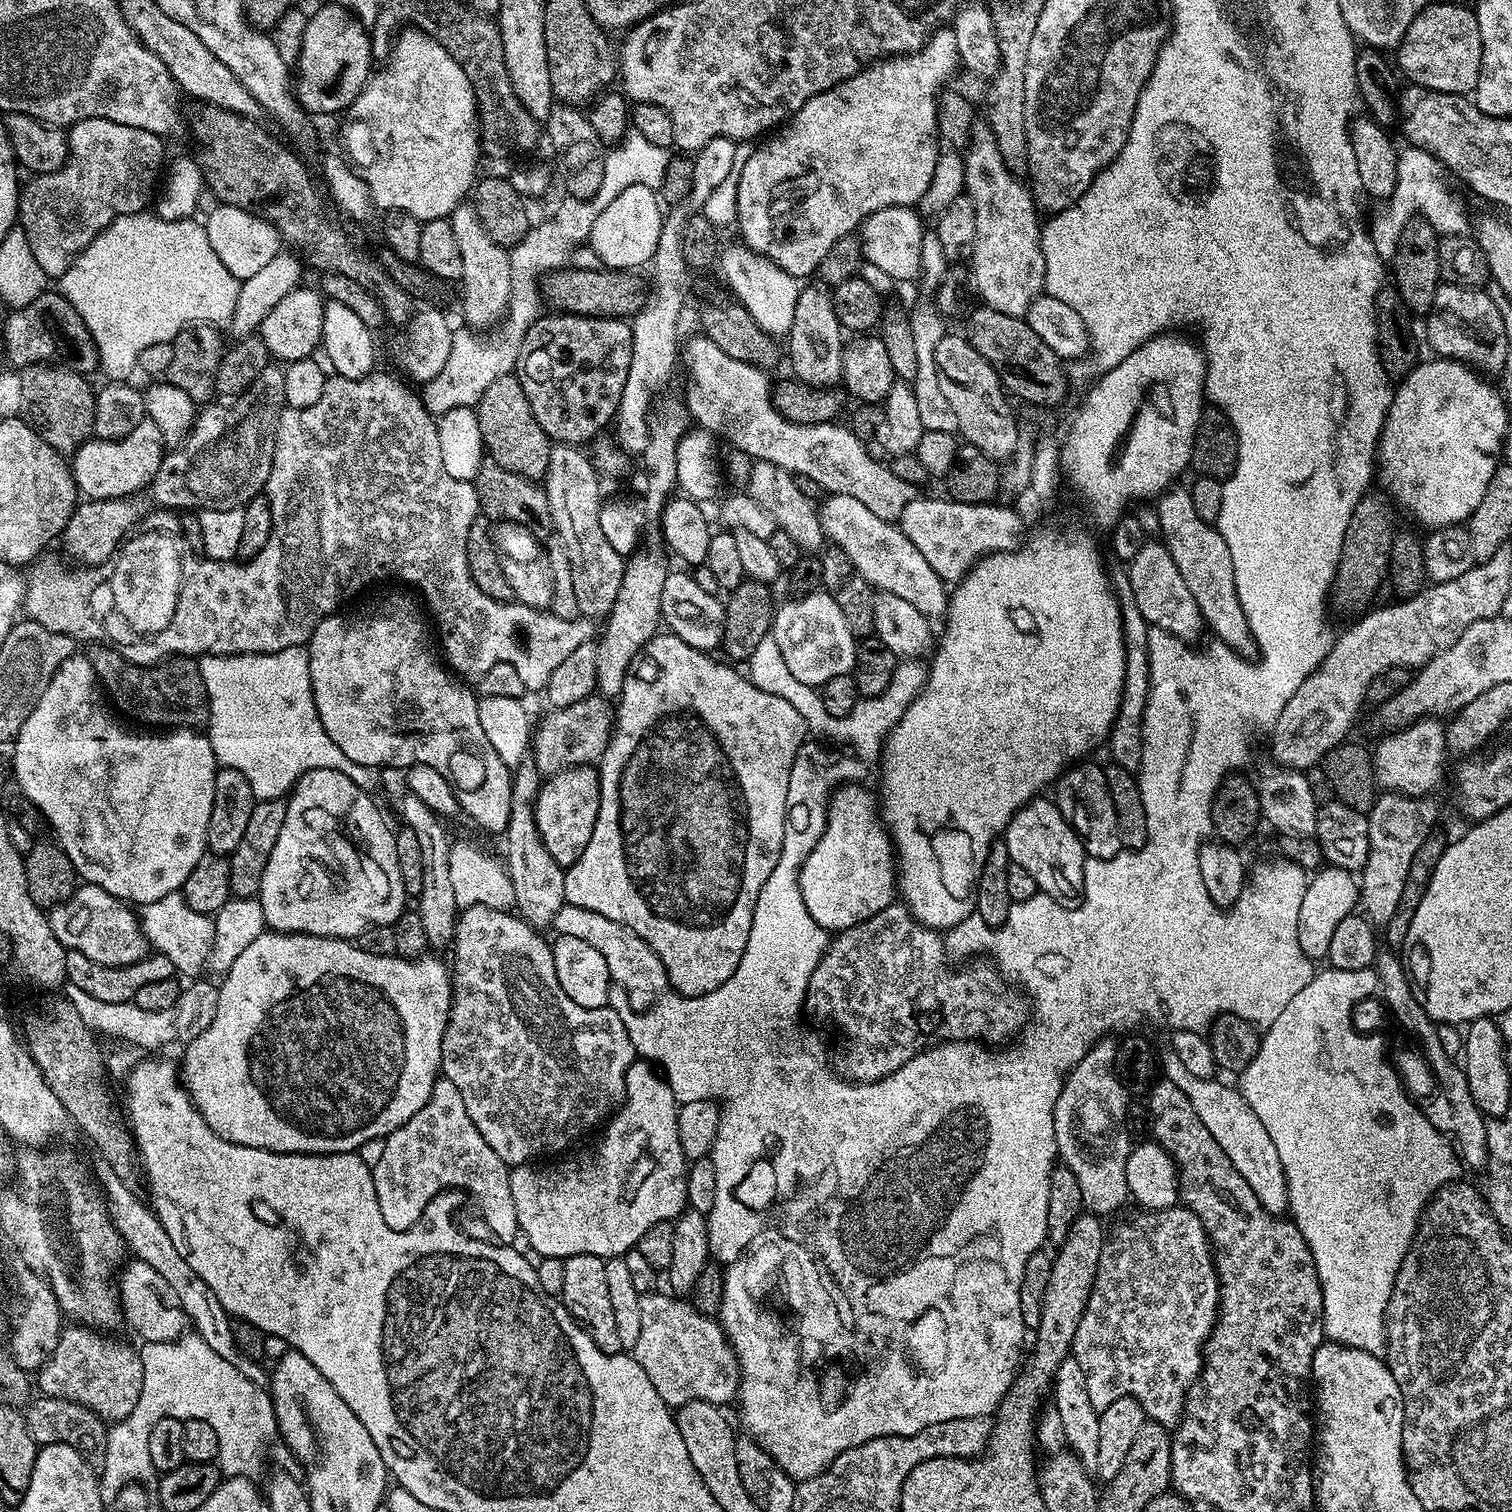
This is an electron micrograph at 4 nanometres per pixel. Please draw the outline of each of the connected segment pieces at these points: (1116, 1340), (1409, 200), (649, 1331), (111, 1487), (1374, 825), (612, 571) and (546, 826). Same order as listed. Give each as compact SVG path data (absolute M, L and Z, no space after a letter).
M1173 1206L1159 1210L1148 1210L1144 1216L1136 1216L1132 1224L1124 1224L1121 1228L1111 1229L1110 1235L1104 1241L1104 1249L1098 1258L1098 1274L1092 1283L1092 1293L1086 1302L1086 1310L1080 1316L1074 1330L1074 1338L1070 1349L1071 1359L1082 1366L1082 1374L1086 1374L1086 1394L1090 1394L1090 1402L1098 1410L1110 1406L1123 1396L1132 1396L1142 1406L1145 1417L1149 1421L1175 1426L1179 1424L1181 1416L1184 1415L1184 1400L1188 1396L1188 1389L1196 1383L1200 1375L1200 1367L1197 1365L1197 1348L1201 1337L1208 1332L1208 1325L1212 1323L1213 1303L1216 1299L1215 1281L1212 1277L1212 1268L1209 1268L1207 1248L1204 1240L1207 1238L1206 1230L1198 1218L1189 1208Z
M1412 145L1404 148L1397 153L1399 164L1395 189L1385 204L1380 207L1382 209L1375 216L1374 222L1371 221L1369 225L1375 249L1378 250L1380 258L1383 260L1393 259L1404 226L1418 215L1431 223L1442 236L1465 235L1470 228L1463 204L1458 199L1452 198L1443 180L1443 176L1446 174L1440 161L1421 148Z
M645 1292L640 1297L642 1334L638 1334L634 1349L634 1359L646 1370L646 1378L654 1382L654 1390L670 1406L679 1406L688 1400L705 1400L717 1406L724 1406L727 1400L735 1401L740 1387L740 1361L731 1343L726 1342L723 1327L711 1315L696 1311L687 1299L672 1294L663 1296L662 1292Z
M185 1334L178 1340L145 1343L143 1347L139 1349L144 1377L138 1406L108 1428L106 1466L102 1473L107 1495L114 1497L128 1484L153 1479L154 1469L147 1448L150 1430L154 1430L158 1418L166 1417L182 1421L205 1420L217 1435L219 1454L216 1462L222 1467L223 1475L228 1478L256 1477L264 1466L265 1445L271 1436L277 1435L271 1395L261 1385L252 1384L246 1374L226 1362L226 1358L218 1358L218 1354L195 1334Z
M1384 790L1366 814L1370 826L1370 854L1368 865L1359 873L1358 883L1363 911L1375 927L1385 927L1394 910L1398 910L1406 886L1406 874L1410 874L1410 862L1414 862L1418 846L1422 846L1437 827L1436 804L1432 799L1431 795L1405 796L1403 792Z
M557 443L552 449L550 454L550 462L548 463L548 469L543 474L542 477L542 487L546 498L548 499L548 505L552 511L552 526L555 535L559 539L565 541L570 549L570 555L572 557L572 577L574 578L574 598L578 598L578 610L580 611L580 616L584 618L600 618L607 617L608 613L611 612L614 602L618 598L618 590L622 586L622 574L624 573L624 566L626 563L625 557L618 554L618 550L614 550L614 546L610 546L610 542L606 542L606 534L602 534L602 526L600 525L600 509L602 507L602 499L600 500L600 480L601 477L598 475L598 469L591 459L588 460L583 456L581 449L579 447Z
M595 767L564 768L543 781L535 800L537 832L550 858L561 868L567 870L582 858L582 850L586 850L586 842L594 834L599 809L600 777Z

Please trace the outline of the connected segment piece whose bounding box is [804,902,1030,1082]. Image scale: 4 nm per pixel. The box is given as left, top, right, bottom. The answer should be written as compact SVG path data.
M893 902L878 910L878 914L870 919L845 928L829 939L828 948L808 980L808 995L804 997L804 1006L818 1019L832 1020L833 1026L840 1028L841 1034L845 1036L843 1071L847 1079L853 1082L881 1080L894 1074L894 1070L917 1055L921 1045L919 1046L920 1020L916 1017L916 1007L925 1008L928 1012L941 1012L945 1026L957 1040L993 1040L996 1043L993 1045L996 1046L1011 1041L1029 1023L1029 1001L1015 987L1010 986L995 963L987 959L976 960L955 972L944 965L944 956L946 957L945 937L937 929L918 923L903 902Z

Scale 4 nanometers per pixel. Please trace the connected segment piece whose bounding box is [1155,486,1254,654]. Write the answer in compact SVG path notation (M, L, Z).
M1174 486L1157 499L1155 512L1159 516L1159 533L1170 550L1178 572L1185 579L1186 588L1198 604L1205 625L1217 639L1241 654L1253 651L1254 641L1249 622L1242 610L1234 582L1234 562L1230 548L1215 525L1198 517L1189 489Z

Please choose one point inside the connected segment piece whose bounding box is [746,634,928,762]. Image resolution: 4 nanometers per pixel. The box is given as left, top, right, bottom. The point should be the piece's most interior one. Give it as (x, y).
(863, 731)

